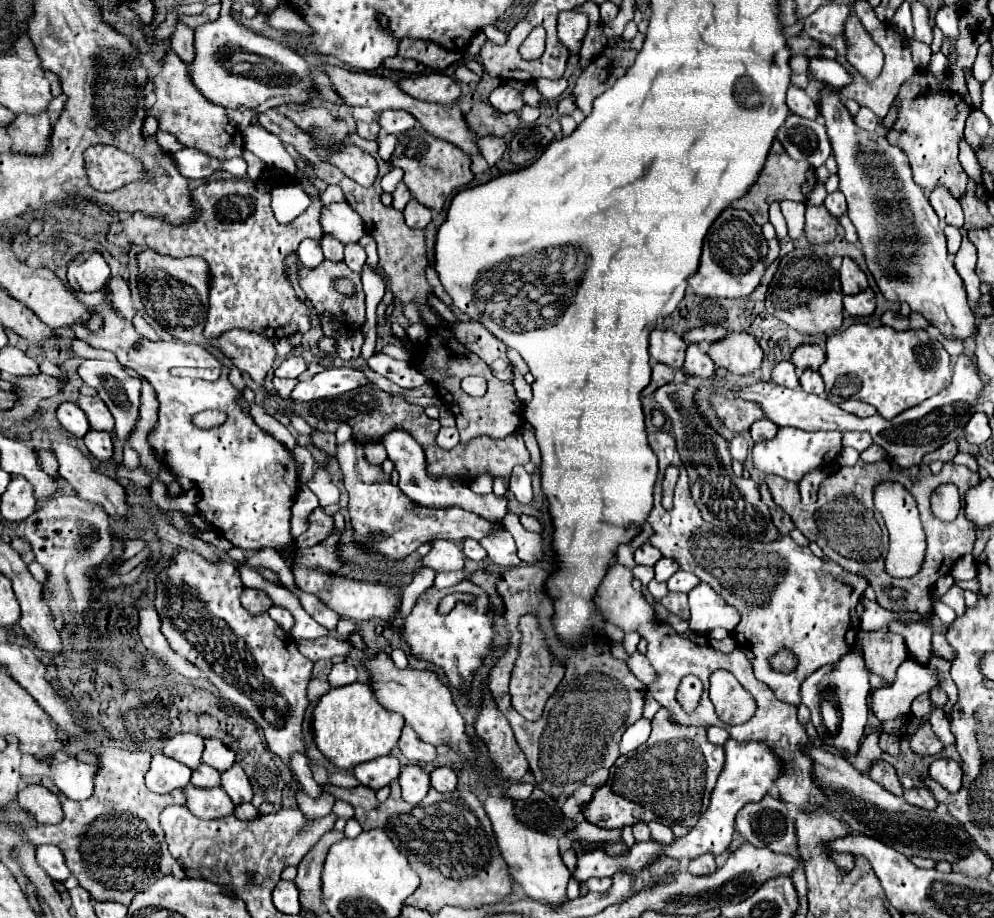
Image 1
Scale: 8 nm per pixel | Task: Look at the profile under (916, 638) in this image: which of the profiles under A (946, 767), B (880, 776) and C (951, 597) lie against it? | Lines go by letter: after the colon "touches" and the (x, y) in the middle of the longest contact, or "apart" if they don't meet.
A: apart
B: apart
C: apart

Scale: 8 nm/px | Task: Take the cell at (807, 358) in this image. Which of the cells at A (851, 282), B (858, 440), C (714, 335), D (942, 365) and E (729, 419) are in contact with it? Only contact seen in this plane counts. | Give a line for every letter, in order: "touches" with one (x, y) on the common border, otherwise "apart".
A: apart
B: apart
C: apart
D: touches (825, 357)
E: apart

